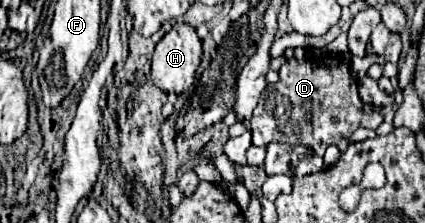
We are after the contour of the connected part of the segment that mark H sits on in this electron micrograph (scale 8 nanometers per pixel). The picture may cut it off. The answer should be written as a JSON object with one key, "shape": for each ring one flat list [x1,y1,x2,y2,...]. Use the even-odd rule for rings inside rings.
{"shape":[[185,22,173,24,173,28,155,46,153,62,151,62,153,84,159,86,163,92,175,92,175,94,185,92,193,84,199,60,201,60,201,40,195,28,191,28]]}

